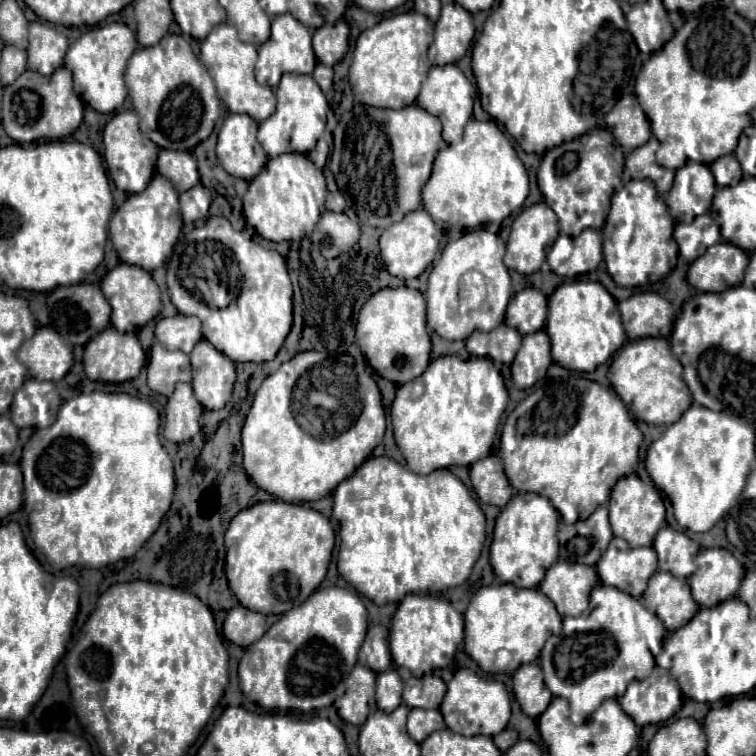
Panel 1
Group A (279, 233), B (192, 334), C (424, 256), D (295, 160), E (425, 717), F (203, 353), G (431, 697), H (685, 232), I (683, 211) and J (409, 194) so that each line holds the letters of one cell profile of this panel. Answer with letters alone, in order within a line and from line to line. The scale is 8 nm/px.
A D
B
C
E
F
G
H
I
J

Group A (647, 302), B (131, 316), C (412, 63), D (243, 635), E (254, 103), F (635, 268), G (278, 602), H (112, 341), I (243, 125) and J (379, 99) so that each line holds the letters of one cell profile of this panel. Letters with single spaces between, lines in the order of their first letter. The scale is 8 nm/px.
A
B
C J
D
E
F
G
H
I

